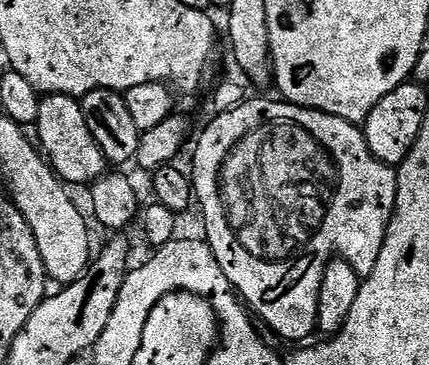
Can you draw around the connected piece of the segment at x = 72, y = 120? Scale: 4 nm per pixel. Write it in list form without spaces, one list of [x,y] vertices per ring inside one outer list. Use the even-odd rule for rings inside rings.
[[[48,94],[40,101],[39,111],[34,129],[39,130],[38,145],[51,169],[59,175],[64,183],[72,187],[86,187],[98,178],[102,178],[109,163],[97,140],[93,140],[93,132],[89,132],[89,124],[85,124],[85,112],[80,99],[70,98],[64,94]]]

